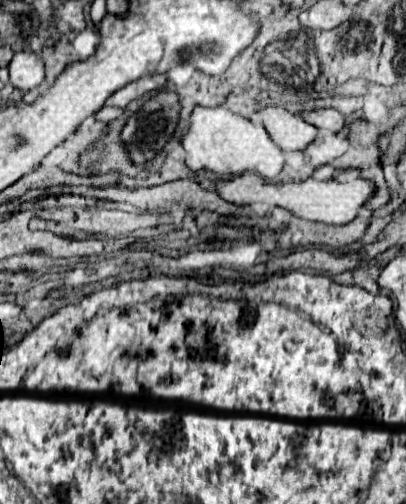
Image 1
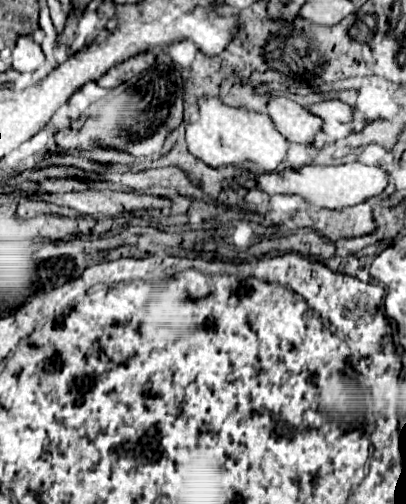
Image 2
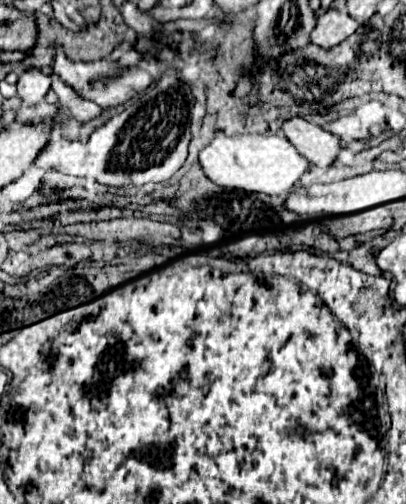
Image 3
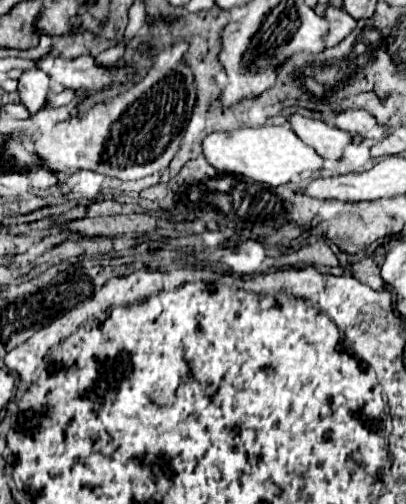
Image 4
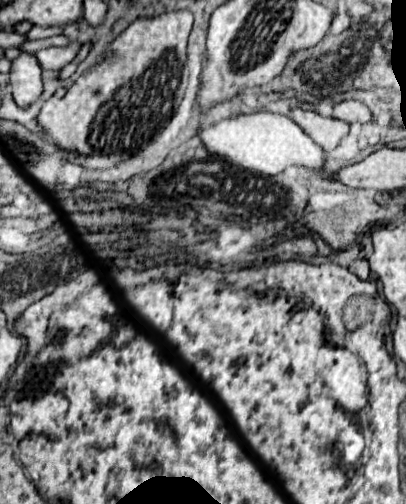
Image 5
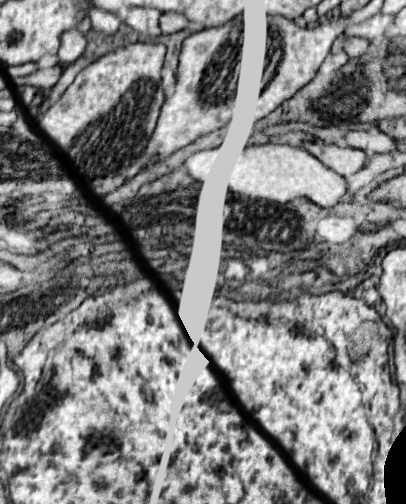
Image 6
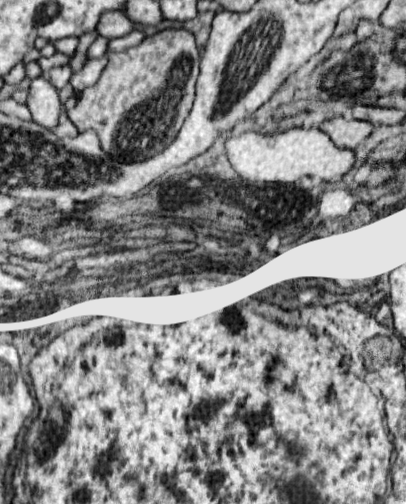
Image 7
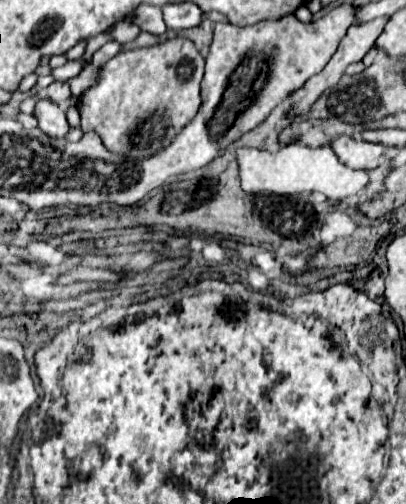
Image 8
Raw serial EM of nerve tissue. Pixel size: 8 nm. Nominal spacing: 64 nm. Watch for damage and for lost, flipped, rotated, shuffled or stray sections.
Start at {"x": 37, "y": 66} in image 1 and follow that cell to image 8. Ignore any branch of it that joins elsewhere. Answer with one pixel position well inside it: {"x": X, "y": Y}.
{"x": 53, "y": 121}

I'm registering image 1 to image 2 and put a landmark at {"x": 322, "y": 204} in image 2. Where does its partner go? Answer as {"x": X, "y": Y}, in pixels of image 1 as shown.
{"x": 328, "y": 218}

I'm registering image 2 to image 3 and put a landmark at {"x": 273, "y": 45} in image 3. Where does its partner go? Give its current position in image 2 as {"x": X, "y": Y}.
{"x": 270, "y": 27}

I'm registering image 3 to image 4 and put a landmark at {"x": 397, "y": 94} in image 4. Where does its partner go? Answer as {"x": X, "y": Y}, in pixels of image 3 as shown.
{"x": 399, "y": 102}

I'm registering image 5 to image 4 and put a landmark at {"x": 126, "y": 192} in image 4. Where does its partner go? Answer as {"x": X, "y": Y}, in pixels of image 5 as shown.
{"x": 108, "y": 179}

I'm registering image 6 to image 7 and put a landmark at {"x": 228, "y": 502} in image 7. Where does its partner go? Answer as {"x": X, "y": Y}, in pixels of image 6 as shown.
{"x": 238, "y": 490}

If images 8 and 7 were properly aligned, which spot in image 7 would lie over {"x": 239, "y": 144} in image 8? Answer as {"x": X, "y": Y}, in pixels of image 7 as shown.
{"x": 238, "y": 138}

